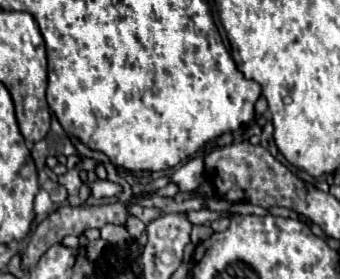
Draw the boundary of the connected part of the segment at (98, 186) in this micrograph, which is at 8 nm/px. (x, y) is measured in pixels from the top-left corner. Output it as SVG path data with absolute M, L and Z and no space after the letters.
M86 172L80 173L81 180L87 183L92 188L92 196L94 198L104 198L104 196L116 196L122 192L122 186L116 184L116 182L110 182L110 180L94 180L89 182Z

